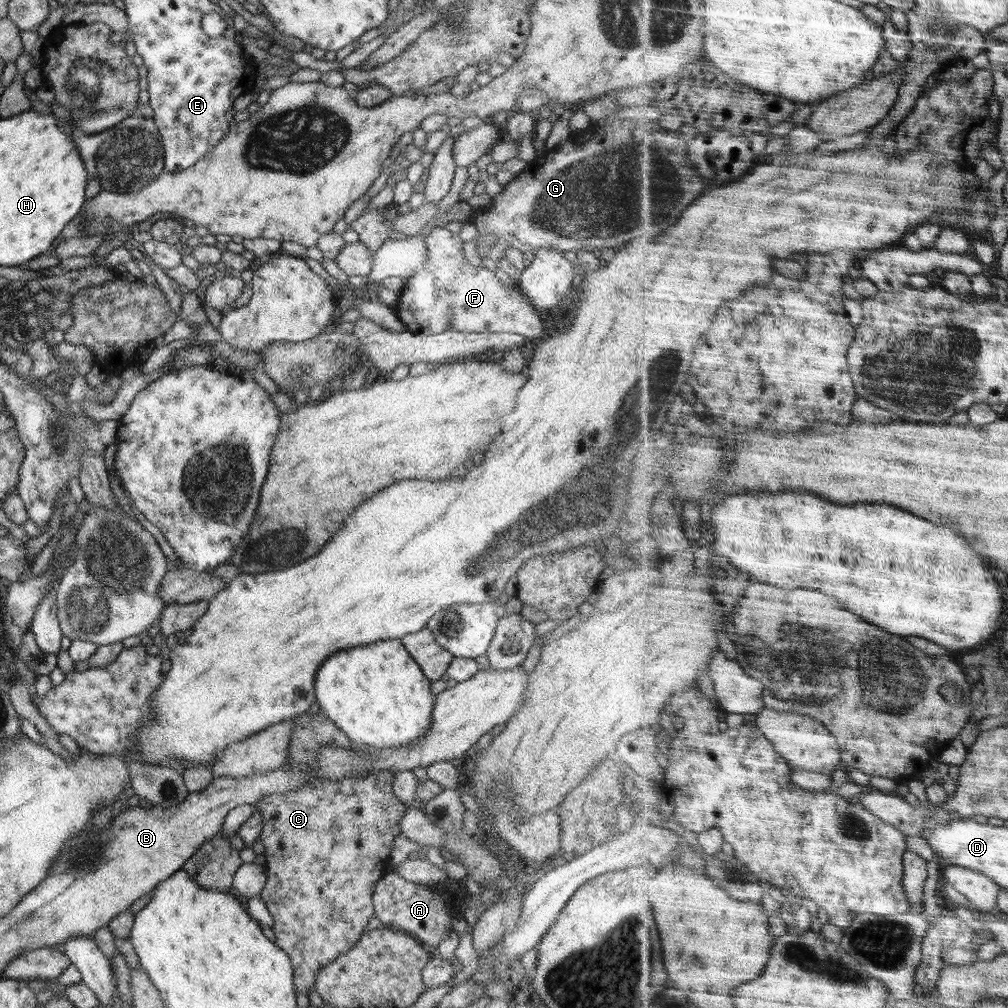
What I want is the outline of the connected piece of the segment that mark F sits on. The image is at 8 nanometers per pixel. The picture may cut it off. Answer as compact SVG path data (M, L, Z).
M434 227L432 232L426 236L425 239L426 248L427 248L427 259L423 264L423 267L416 271L416 274L413 274L405 283L402 285L399 299L397 304L393 307L398 313L398 318L405 324L405 327L412 334L422 333L425 335L437 335L442 334L449 330L450 326L454 330L463 333L514 333L521 334L525 336L526 339L532 339L539 341L544 335L544 326L542 325L544 321L544 315L536 310L536 308L530 303L530 300L522 294L521 290L517 287L516 283L512 283L510 286L506 286L505 282L502 282L492 271L487 267L478 267L472 265L468 259L464 256L462 244L463 241L460 238L459 234L454 234L450 230L445 230L443 227Z

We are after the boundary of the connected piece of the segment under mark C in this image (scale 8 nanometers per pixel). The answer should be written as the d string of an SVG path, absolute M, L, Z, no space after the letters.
M392 769L378 770L377 772L371 770L371 772L367 772L364 776L349 776L342 780L332 779L330 782L327 778L322 779L319 776L309 776L309 781L299 786L296 790L285 792L284 794L280 794L279 792L269 794L262 797L255 804L261 812L262 830L259 840L264 845L263 855L266 858L264 867L267 869L267 881L259 896L266 904L268 913L274 919L272 930L274 931L274 935L276 935L276 946L290 957L294 987L298 992L308 994L311 990L315 990L313 982L320 968L331 964L338 955L345 954L350 948L354 947L354 944L362 938L362 934L367 930L369 920L374 917L374 887L388 869L389 864L387 860L392 850L392 841L396 835L401 834L399 820L408 810L408 808L404 807L404 803L394 796L393 788L391 787L394 782L394 775L397 772L398 770Z

